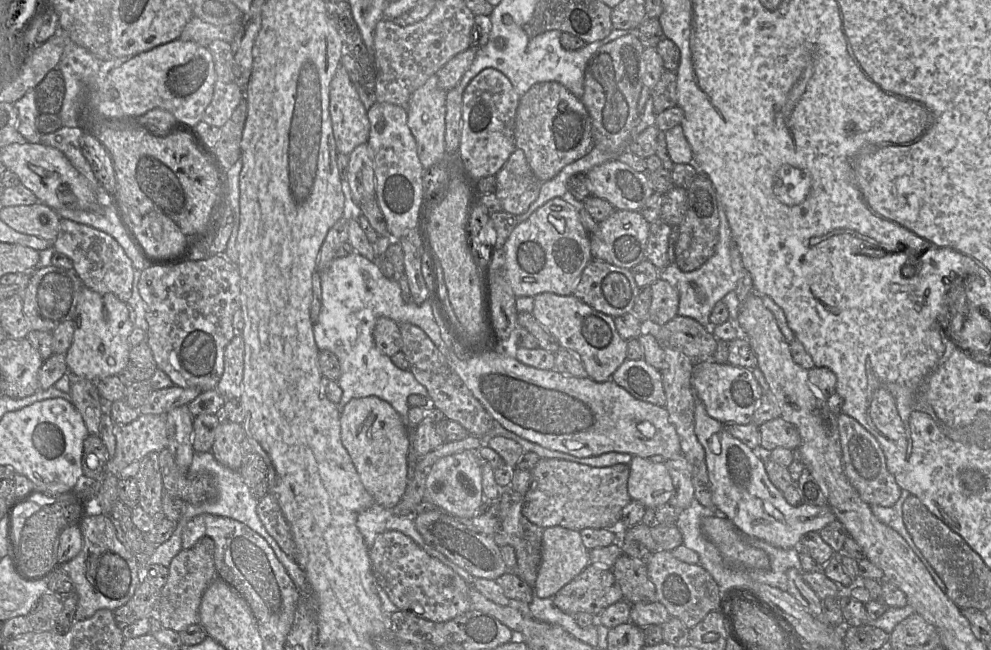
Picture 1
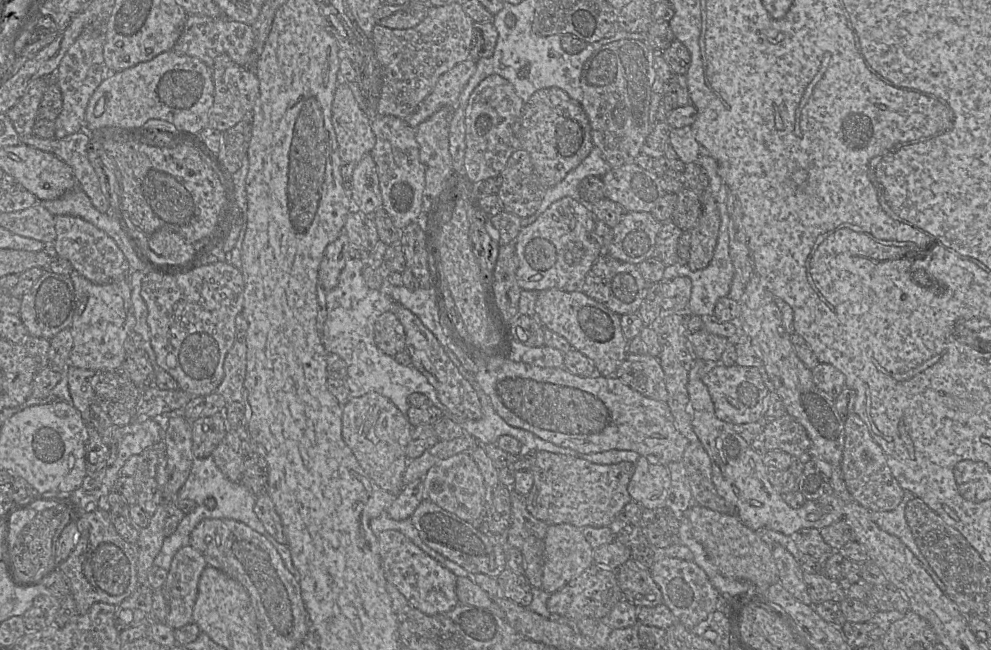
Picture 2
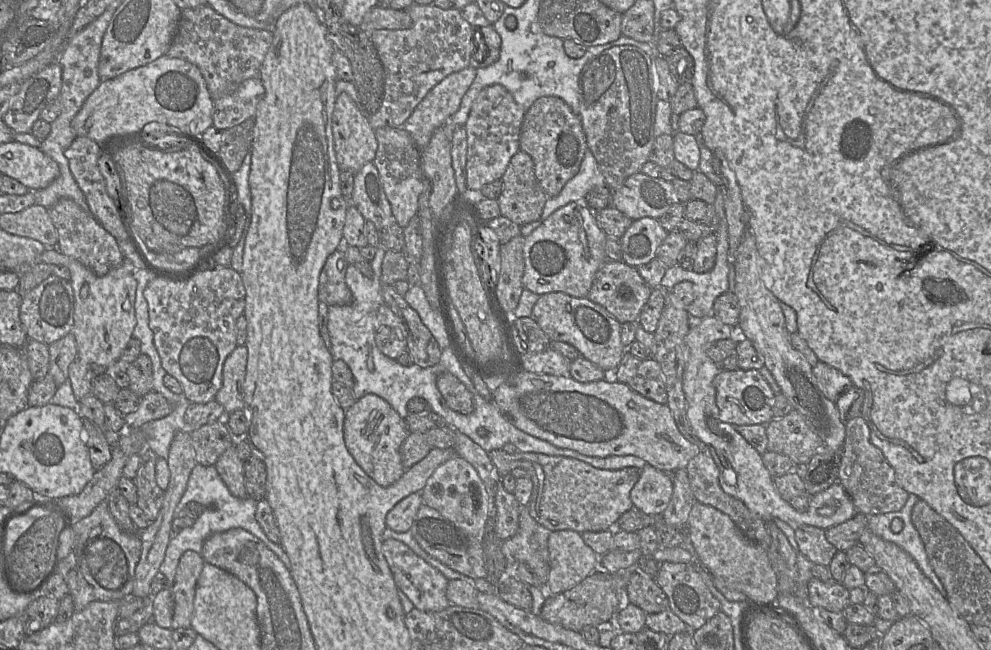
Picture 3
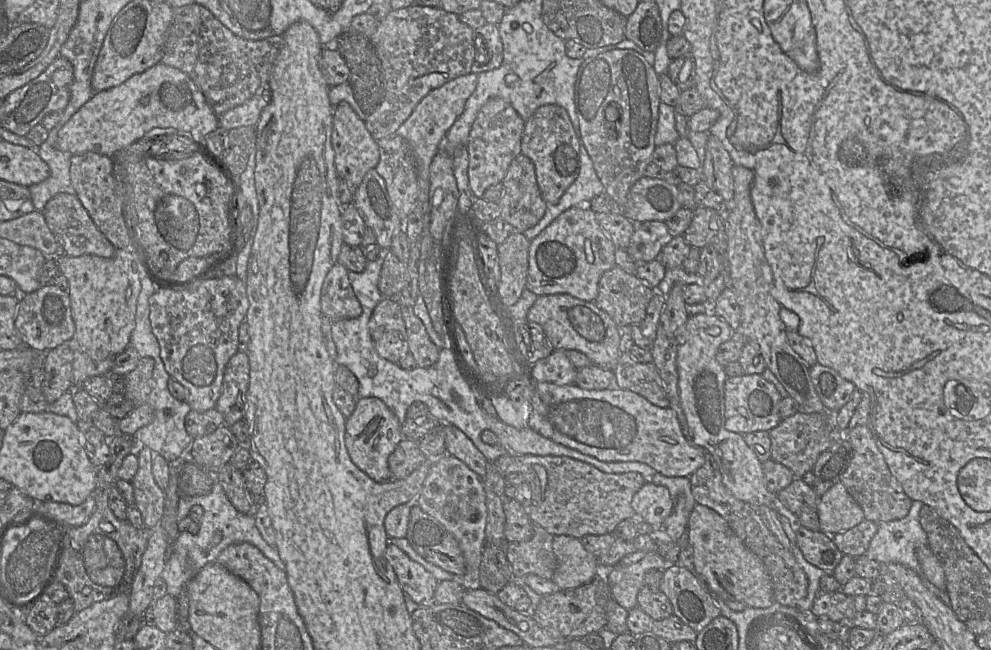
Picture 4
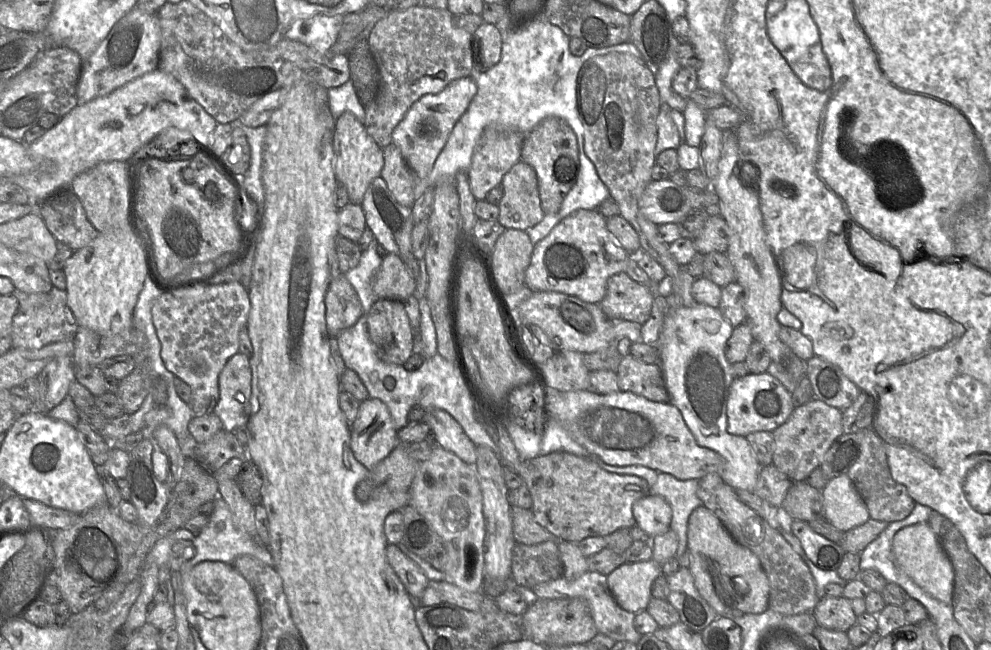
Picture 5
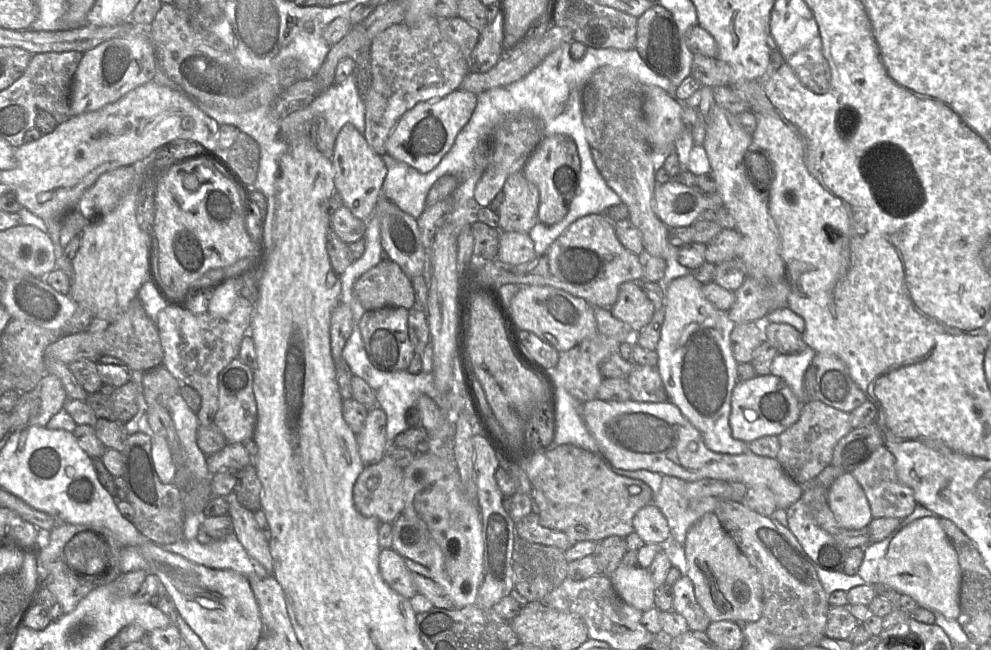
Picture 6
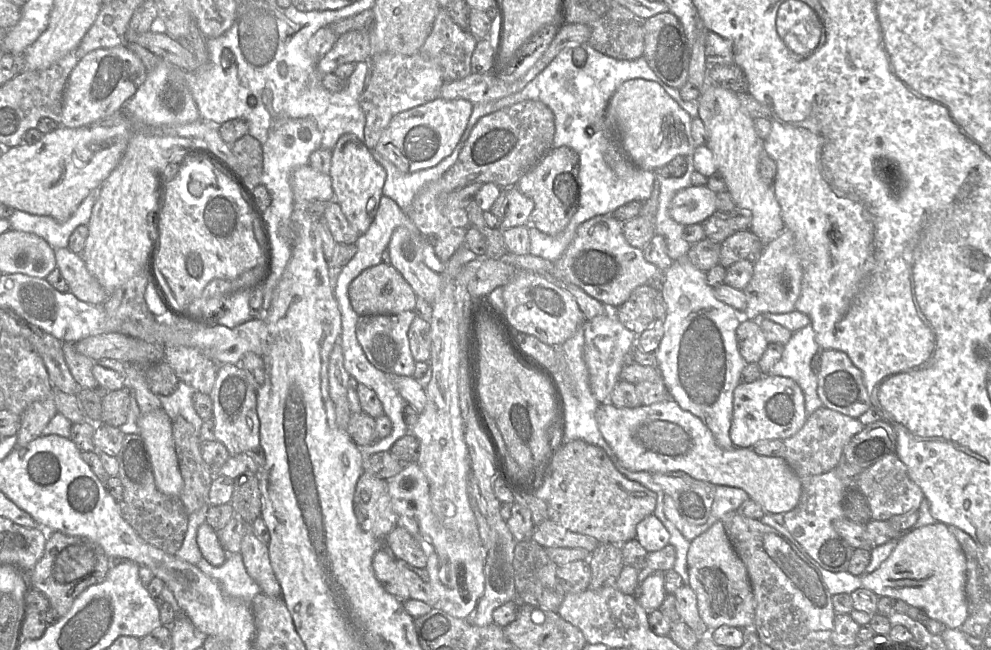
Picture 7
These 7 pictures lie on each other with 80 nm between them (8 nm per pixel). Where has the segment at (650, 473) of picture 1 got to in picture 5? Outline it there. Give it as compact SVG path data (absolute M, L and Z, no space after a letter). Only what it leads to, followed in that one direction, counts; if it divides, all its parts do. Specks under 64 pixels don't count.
M649 493L633 504L636 525L650 537L663 534L670 529L672 509L661 496Z

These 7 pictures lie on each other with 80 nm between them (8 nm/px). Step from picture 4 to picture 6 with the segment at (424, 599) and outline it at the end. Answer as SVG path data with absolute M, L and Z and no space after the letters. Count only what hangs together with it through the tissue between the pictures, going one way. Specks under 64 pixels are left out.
M392 548L381 549L379 569L384 581L401 596L410 599L418 594L404 558Z

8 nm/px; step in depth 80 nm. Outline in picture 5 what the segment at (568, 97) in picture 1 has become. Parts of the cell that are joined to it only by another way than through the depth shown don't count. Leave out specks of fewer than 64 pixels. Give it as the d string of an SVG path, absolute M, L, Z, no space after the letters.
M545 118L526 134L521 159L532 166L536 172L544 213L558 212L565 196L576 184L580 170L578 142L572 128L562 118Z

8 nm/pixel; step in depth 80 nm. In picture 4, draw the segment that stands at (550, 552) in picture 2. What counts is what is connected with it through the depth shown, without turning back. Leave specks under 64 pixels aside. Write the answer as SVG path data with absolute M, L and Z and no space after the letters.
M555 535L552 547L556 557L552 580L559 590L574 589L602 574L598 558L583 546L579 538Z

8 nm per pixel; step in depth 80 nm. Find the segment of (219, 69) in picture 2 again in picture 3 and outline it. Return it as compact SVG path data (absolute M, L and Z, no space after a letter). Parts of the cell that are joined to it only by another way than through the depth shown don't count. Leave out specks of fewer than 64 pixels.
M259 78L243 81L231 95L214 100L213 126L224 131L255 117L265 88Z

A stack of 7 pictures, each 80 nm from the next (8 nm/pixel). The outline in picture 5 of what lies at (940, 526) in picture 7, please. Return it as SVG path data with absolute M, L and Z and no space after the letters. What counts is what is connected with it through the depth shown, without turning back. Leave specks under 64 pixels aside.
M918 523L899 530L892 540L892 557L898 570L926 593L947 605L952 605L953 566L927 523Z

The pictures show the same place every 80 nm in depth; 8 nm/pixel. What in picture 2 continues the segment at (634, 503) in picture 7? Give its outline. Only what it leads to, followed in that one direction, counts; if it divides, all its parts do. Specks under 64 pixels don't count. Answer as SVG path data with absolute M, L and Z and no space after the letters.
M495 444L484 446L487 456L499 471L511 467L519 459L530 460L533 486L525 497L528 512L546 525L571 524L577 528L616 527L621 510L631 501L628 484L635 465L621 462L612 465L593 464L572 456L546 451L524 452L515 456L498 448Z

